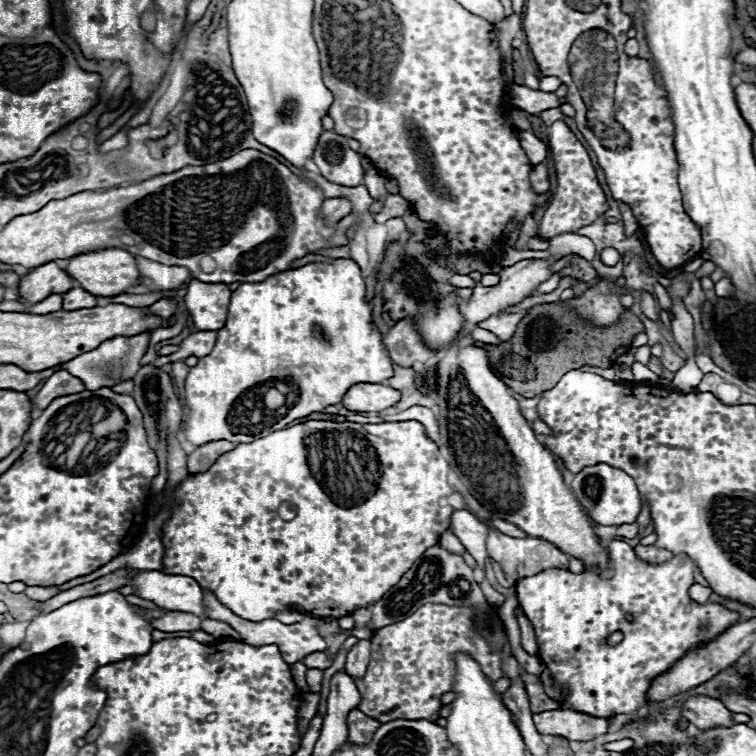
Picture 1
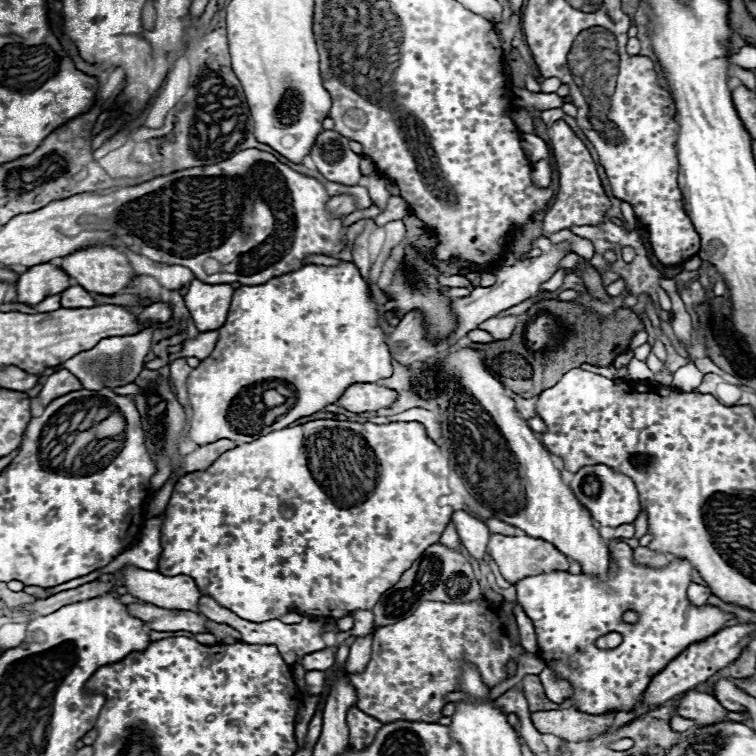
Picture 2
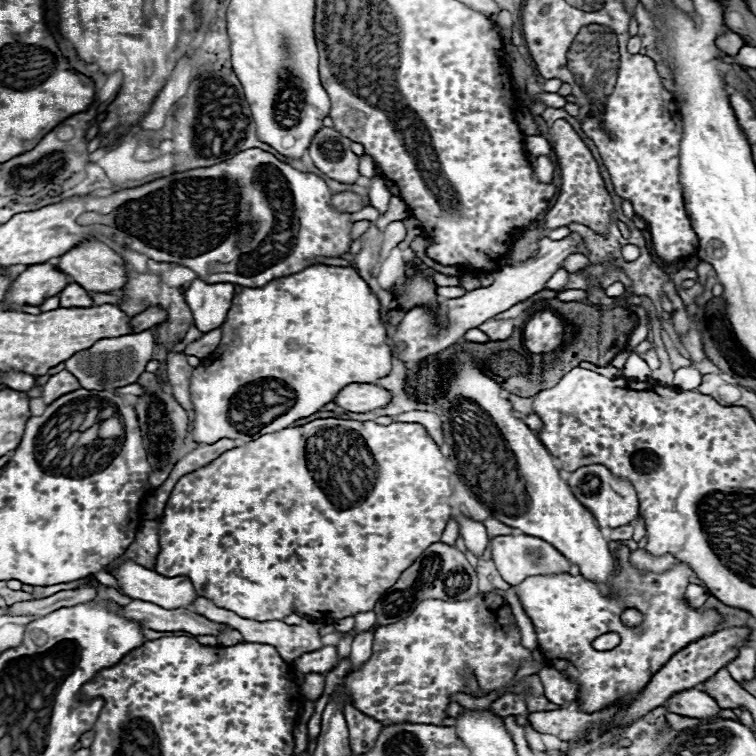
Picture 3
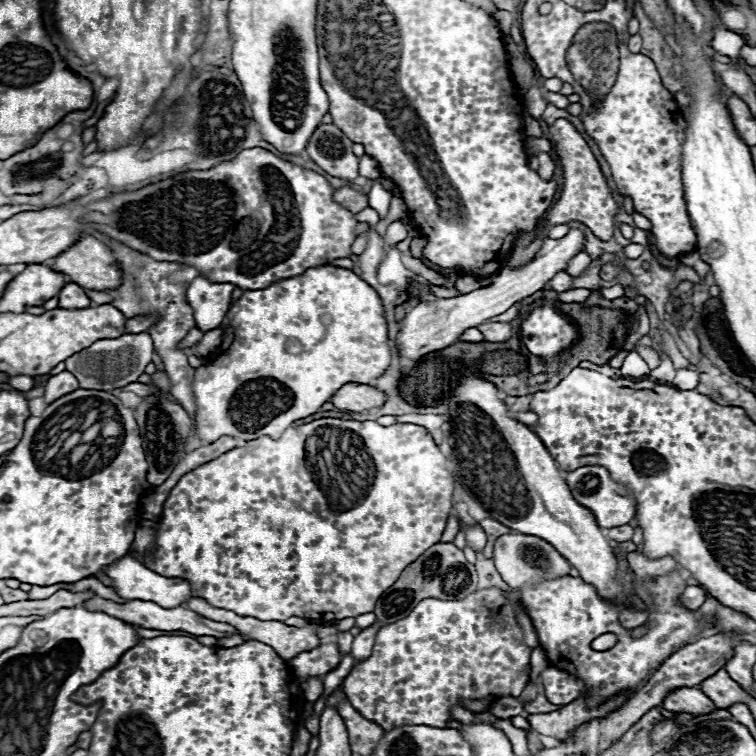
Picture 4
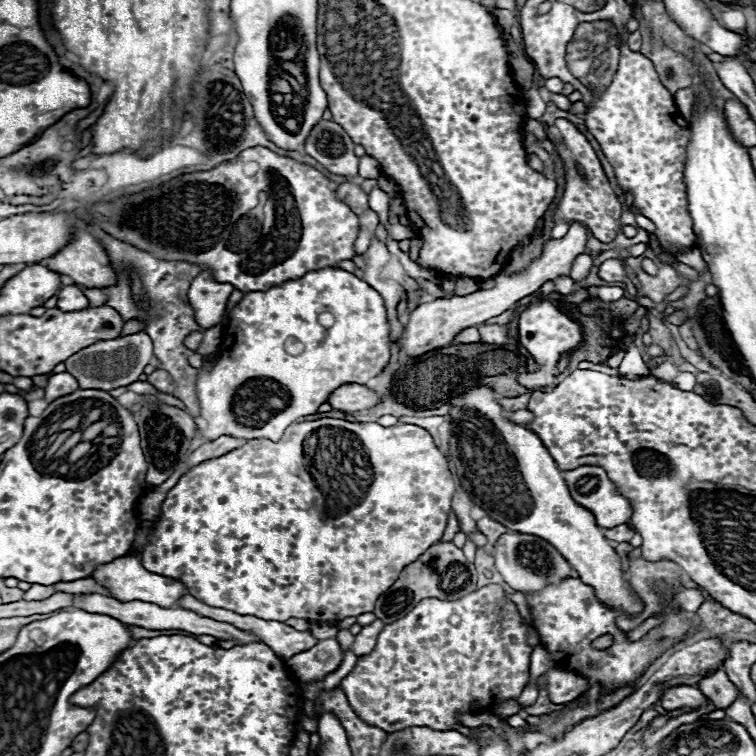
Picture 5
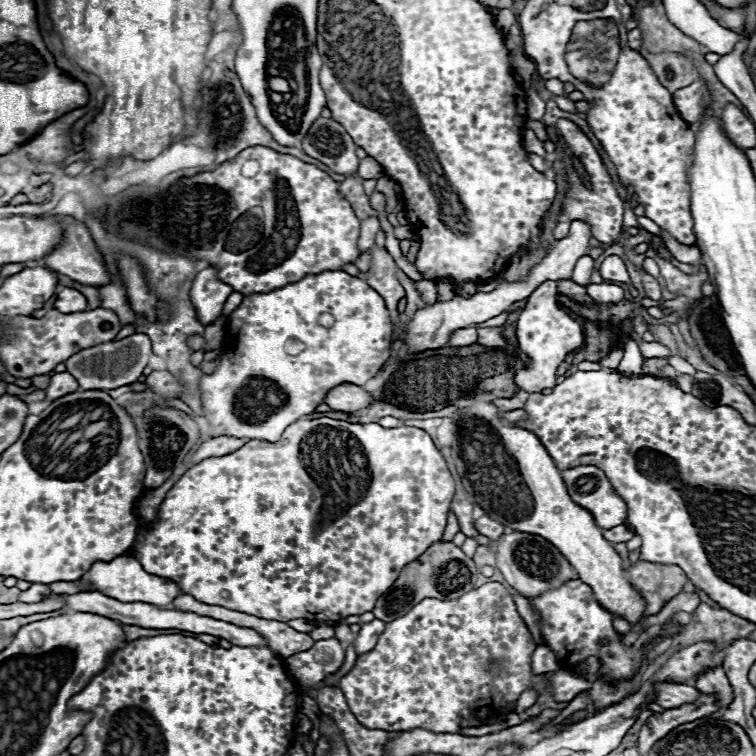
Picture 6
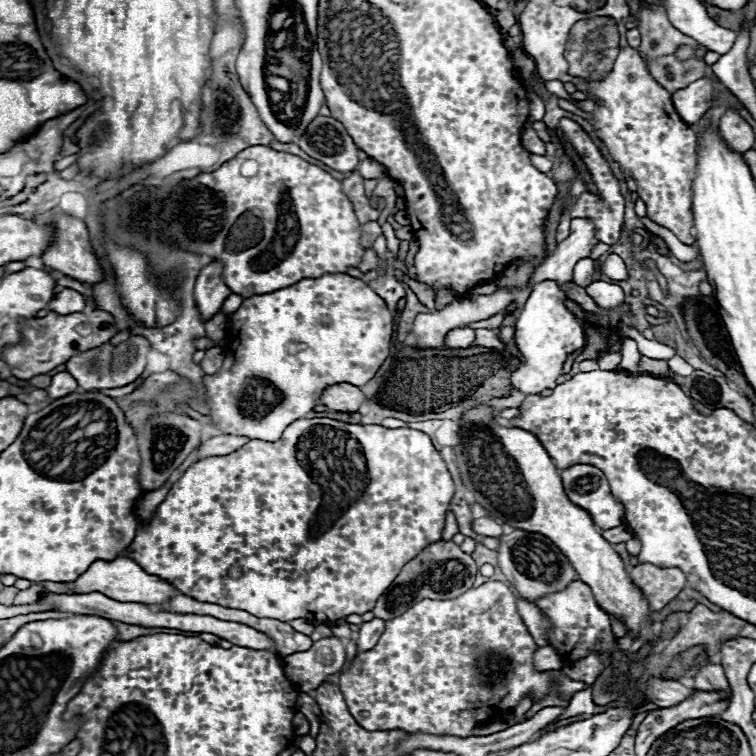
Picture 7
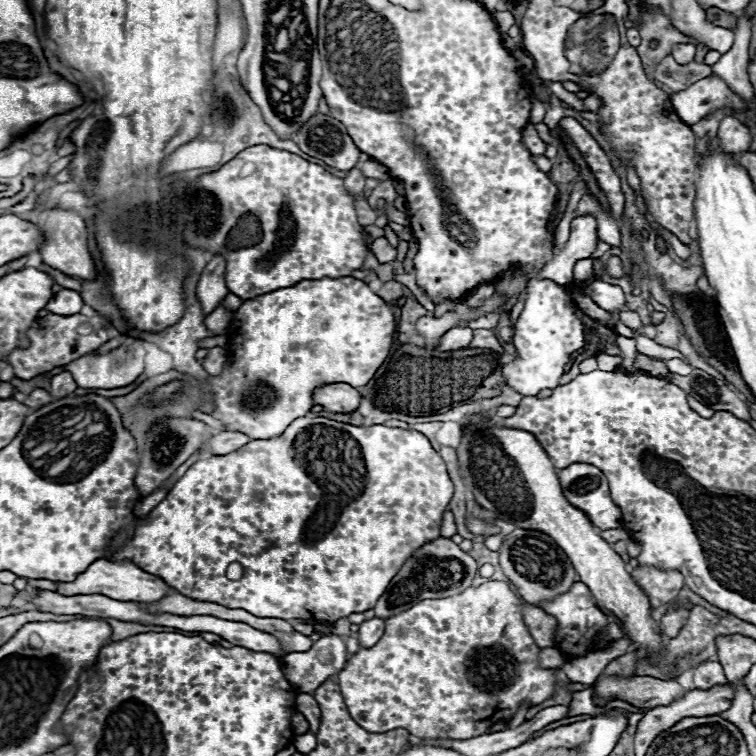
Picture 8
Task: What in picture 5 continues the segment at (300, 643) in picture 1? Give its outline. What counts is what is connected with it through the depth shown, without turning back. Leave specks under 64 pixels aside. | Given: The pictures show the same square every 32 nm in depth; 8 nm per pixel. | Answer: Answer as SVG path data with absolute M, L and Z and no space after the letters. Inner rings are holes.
M186 594L176 602L178 608L188 608L192 612L200 612L200 616L212 616L214 620L228 620L228 624L236 624L236 628L244 628L250 632L256 632L256 636L262 638L264 644L268 644L280 658L288 658L294 656L296 652L304 652L304 648L312 648L312 644L316 644L316 640L312 638L310 630L300 632L294 630L292 626L284 624L284 622L276 622L276 620L260 620L256 616L244 616L232 610L224 610L224 608L216 608L216 606L208 606L200 600L196 600L194 596Z

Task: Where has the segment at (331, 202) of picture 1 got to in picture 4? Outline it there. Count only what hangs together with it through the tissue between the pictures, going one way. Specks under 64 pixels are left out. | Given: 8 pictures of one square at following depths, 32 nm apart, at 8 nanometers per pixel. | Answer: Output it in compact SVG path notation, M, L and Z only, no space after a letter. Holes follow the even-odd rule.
M346 184L340 190L336 190L334 192L334 200L340 202L340 204L344 204L354 214L358 214L364 208L368 208L368 196L362 194L362 192L358 192L356 188L352 188L352 184Z

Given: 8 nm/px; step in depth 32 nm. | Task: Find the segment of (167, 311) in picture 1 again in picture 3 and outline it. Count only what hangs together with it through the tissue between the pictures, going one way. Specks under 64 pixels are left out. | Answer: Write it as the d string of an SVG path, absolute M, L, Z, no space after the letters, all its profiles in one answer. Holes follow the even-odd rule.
M148 308L148 312L136 314L130 320L130 326L134 332L144 332L144 330L160 324L160 320L164 320L164 310L162 308Z

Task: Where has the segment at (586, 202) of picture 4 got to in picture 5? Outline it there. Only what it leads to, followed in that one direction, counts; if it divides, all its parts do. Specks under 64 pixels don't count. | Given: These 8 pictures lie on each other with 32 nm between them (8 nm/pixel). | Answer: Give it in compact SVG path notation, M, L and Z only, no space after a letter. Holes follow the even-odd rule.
M558 118L554 125L549 126L547 135L548 139L556 144L556 150L566 166L566 192L564 192L562 202L556 208L554 220L556 222L558 220L584 222L592 230L592 236L600 238L602 242L612 242L622 228L620 224L622 202L616 198L614 188L610 186L610 180L604 174L604 168L594 148L586 140L586 136L570 120L564 120L564 118ZM559 145L561 148L558 147Z

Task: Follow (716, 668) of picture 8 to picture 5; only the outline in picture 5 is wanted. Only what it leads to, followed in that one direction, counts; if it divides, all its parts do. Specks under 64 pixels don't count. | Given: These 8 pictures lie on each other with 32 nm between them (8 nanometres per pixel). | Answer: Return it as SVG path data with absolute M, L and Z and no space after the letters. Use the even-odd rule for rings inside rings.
M722 668L704 676L698 682L698 688L704 696L712 696L712 702L716 704L716 708L728 708L728 704L732 704L732 700L736 700L736 696L738 696L734 684L728 680L728 676Z

